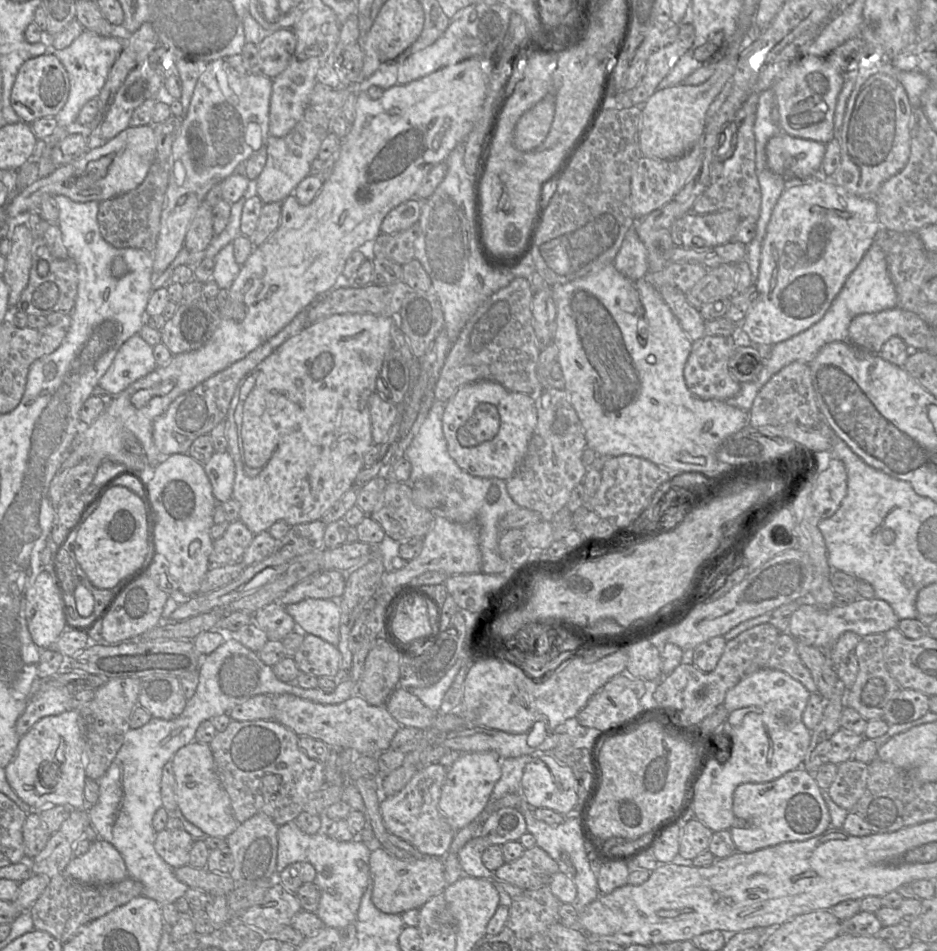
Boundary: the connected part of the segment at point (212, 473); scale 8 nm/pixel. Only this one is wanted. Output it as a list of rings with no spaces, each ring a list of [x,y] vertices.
[[[227,451],[214,452],[204,464],[205,473],[212,485],[212,493],[217,503],[233,498],[235,464]]]

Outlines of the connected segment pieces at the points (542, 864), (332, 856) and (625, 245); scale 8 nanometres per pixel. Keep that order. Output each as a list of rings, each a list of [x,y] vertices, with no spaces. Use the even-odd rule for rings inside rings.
[[[535,845],[525,849],[523,855],[517,860],[504,863],[494,874],[501,881],[522,890],[536,890],[549,886],[553,875],[559,871],[556,861]]]
[[[295,821],[279,826],[277,836],[276,873],[280,874],[293,863],[309,862],[316,870],[313,883],[321,891],[316,915],[326,927],[336,930],[342,930],[352,923],[356,924],[361,898],[370,878],[370,855],[373,850],[381,847],[375,836],[371,842],[363,842],[359,837],[352,841],[342,842],[330,838],[323,832],[310,836],[300,830]]]
[[[634,226],[626,233],[613,264],[621,274],[631,280],[638,280],[649,271],[647,250]]]

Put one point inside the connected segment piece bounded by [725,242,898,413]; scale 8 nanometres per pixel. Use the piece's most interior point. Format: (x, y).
(868, 289)

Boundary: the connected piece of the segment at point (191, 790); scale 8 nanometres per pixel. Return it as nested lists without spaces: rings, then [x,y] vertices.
[[[194,740],[175,753],[172,763],[177,783],[177,804],[185,818],[208,836],[227,838],[240,823],[234,817],[230,796],[220,782],[210,745]]]

